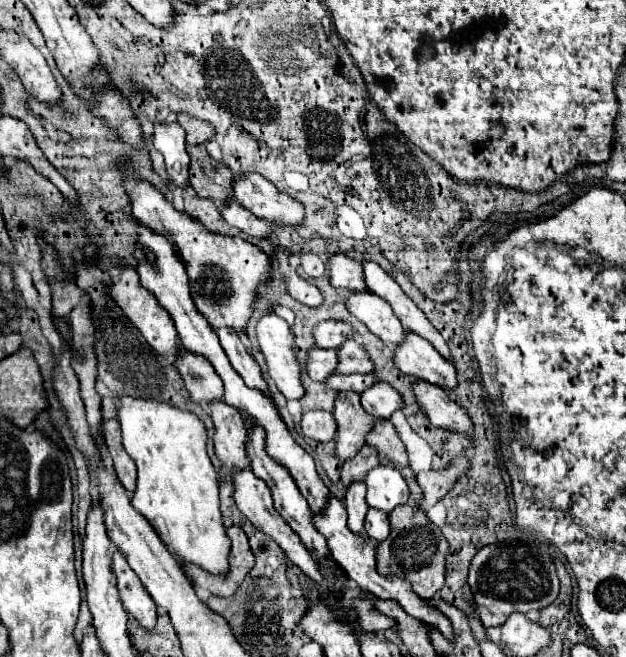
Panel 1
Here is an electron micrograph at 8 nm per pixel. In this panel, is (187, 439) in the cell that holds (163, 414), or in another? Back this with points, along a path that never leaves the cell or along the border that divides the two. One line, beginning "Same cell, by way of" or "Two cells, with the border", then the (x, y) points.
Same cell, by way of (166, 439)

